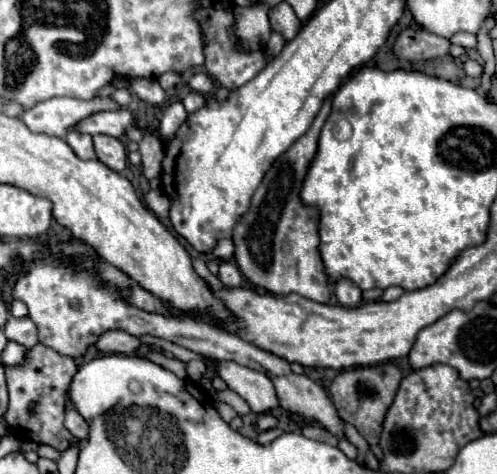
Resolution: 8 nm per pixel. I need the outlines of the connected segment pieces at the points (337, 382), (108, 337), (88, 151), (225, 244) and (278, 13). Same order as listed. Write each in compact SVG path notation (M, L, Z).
M382 363L382 365L370 365L370 367L352 367L352 369L344 369L340 371L334 381L330 383L330 399L338 411L338 415L354 425L358 429L358 433L370 443L370 445L378 445L380 443L380 433L382 433L382 425L384 425L384 417L396 397L396 389L402 381L402 373L396 365L392 363Z
M106 331L98 339L96 347L100 351L106 351L106 353L134 355L134 353L138 353L138 349L144 349L144 343L136 335L130 335L126 331Z
M78 129L68 131L68 135L64 137L64 141L74 149L74 153L80 159L94 159L94 147L92 147L92 135L88 133L80 133Z
M222 239L222 241L218 241L216 247L214 247L214 255L216 255L216 257L220 255L222 261L232 261L232 259L234 259L232 253L234 253L234 249L232 249L232 239Z
M280 3L270 13L270 25L278 31L286 41L290 41L302 27L302 21L296 17L294 9L288 3Z

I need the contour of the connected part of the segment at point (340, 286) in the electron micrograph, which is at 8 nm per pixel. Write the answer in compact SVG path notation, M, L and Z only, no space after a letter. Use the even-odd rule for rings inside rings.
M342 279L334 285L334 293L338 297L338 303L344 307L358 307L362 303L362 291L358 285L354 285L348 279Z

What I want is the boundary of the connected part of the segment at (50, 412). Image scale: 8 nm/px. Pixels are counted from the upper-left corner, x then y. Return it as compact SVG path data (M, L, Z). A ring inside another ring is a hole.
M38 343L28 349L26 361L20 365L6 365L6 381L10 393L10 405L4 415L10 431L18 437L32 439L34 443L52 445L58 451L64 451L78 441L64 427L64 403L66 391L72 375L76 373L76 363L72 357L58 355L54 349ZM24 407L32 407L34 413L24 413Z

